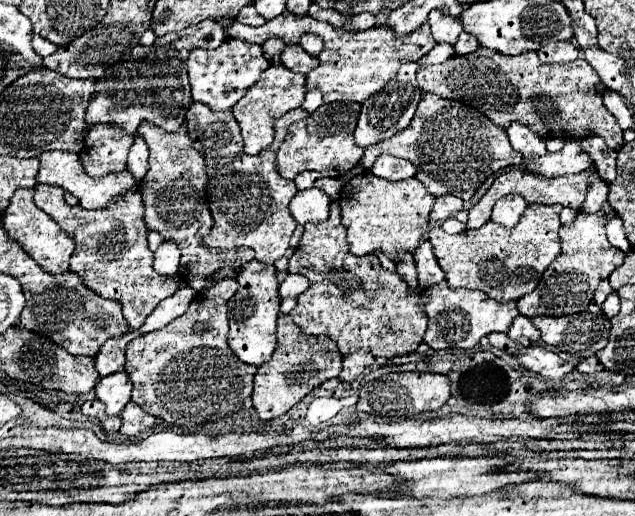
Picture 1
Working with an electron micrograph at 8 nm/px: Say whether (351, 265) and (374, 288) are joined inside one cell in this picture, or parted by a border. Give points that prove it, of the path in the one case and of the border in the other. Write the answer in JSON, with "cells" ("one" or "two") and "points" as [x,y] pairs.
{"cells":"one","points":[[365,275]]}

